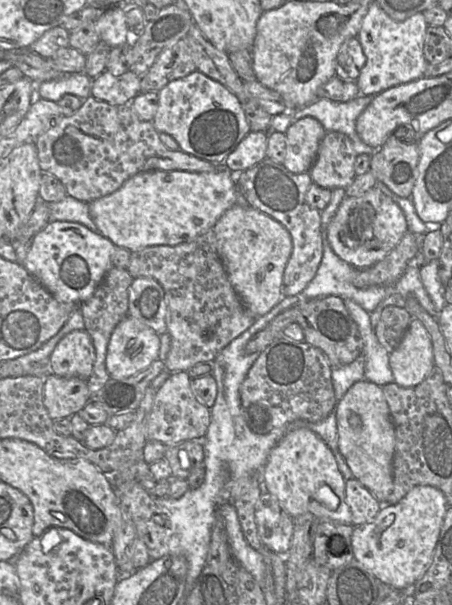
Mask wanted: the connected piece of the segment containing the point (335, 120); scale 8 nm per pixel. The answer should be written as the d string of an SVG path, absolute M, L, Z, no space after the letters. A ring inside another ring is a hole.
M360 95L348 102L335 102L327 98L316 99L311 104L290 112L290 125L302 118L317 119L327 132L340 132L349 137L356 155L373 155L376 151L365 144L356 131L356 121L372 102L375 95Z

